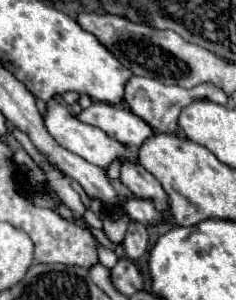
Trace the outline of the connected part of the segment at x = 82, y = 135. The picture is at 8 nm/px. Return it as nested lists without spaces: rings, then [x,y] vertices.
[[[50,99],[50,101],[48,101],[44,125],[46,125],[48,133],[50,133],[64,149],[68,149],[68,151],[80,155],[82,159],[86,159],[86,161],[92,163],[92,165],[98,165],[98,167],[106,169],[106,167],[108,167],[112,161],[116,161],[116,159],[122,161],[122,163],[124,163],[124,161],[128,161],[128,163],[138,163],[138,151],[134,151],[132,147],[128,147],[128,145],[124,145],[124,143],[120,143],[120,141],[110,139],[102,129],[78,121],[78,119],[66,109],[66,105],[58,103],[56,99]]]

